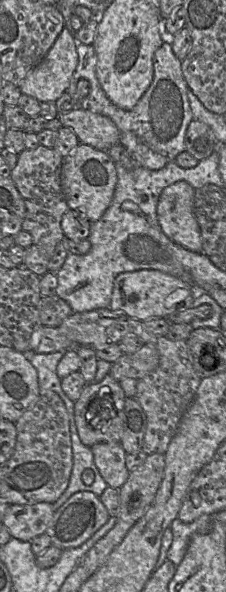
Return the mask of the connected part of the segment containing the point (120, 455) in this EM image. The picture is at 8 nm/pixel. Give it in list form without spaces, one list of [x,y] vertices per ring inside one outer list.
[[[101,442],[91,447],[95,465],[109,487],[120,489],[130,471],[126,467],[127,453],[121,443]]]

